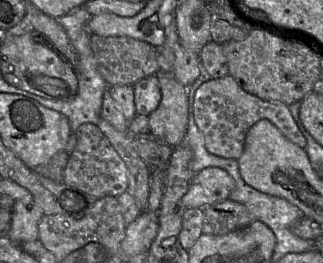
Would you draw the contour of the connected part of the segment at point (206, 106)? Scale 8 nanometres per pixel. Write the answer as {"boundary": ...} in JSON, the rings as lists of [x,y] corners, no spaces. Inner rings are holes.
{"boundary":[[[230,75],[203,82],[195,91],[192,110],[195,123],[203,134],[206,149],[222,158],[240,158],[247,132],[262,119],[273,123],[286,138],[300,148],[305,149],[307,146],[306,139],[286,104],[263,100],[246,92]]]}

